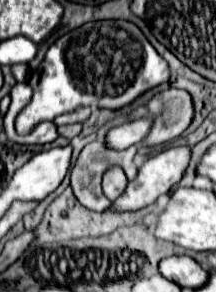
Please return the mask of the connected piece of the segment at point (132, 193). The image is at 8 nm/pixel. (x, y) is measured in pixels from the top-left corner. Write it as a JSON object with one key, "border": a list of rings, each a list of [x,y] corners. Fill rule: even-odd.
{"border":[[[177,145],[167,147],[139,167],[139,175],[129,181],[125,193],[113,203],[119,211],[137,211],[157,201],[159,195],[167,193],[173,185],[177,185],[191,161],[191,147]]]}

